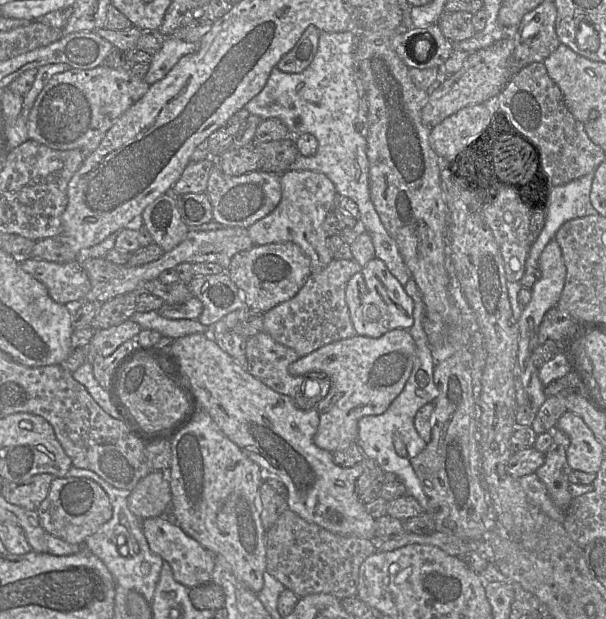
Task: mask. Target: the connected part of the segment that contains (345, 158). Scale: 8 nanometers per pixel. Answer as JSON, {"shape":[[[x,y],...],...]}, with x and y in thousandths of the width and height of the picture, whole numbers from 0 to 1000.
{"shape":[[[576,50],[530,52],[525,82],[515,102],[500,116],[472,118],[454,107],[432,147],[411,163],[403,174],[413,186],[424,186],[432,194],[462,192],[483,221],[503,215],[512,215],[521,221],[526,233],[521,249],[517,252],[493,250],[479,268],[479,275],[510,275],[536,281],[551,296],[558,317],[574,318],[591,331],[592,367],[611,378],[620,415],[635,425],[645,443],[668,464],[677,451],[677,439],[658,407],[653,389],[642,380],[632,363],[611,315],[602,205],[594,199],[587,199],[594,166],[592,139],[594,126],[586,99],[586,55]]]}

